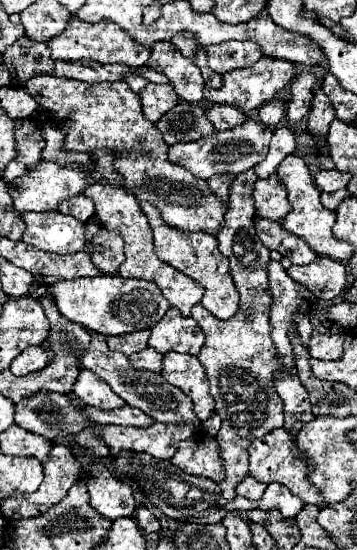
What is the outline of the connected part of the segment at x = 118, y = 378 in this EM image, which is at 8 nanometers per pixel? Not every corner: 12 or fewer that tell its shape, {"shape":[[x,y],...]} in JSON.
{"shape":[[91,333],[81,359],[127,405],[159,423],[201,421],[189,397],[157,373],[129,367]]}

